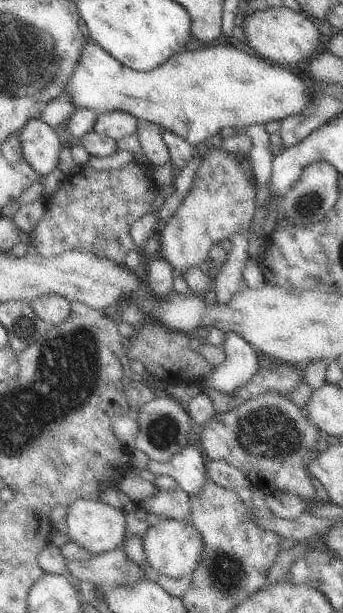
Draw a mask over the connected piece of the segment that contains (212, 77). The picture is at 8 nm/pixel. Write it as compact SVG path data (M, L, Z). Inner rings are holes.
M90 40L89 44L85 44L76 71L69 80L69 86L65 86L63 94L71 96L76 109L94 109L99 114L123 111L132 114L141 123L150 121L170 130L185 138L193 148L197 148L205 140L220 134L223 128L245 128L273 120L282 121L305 110L311 104L307 81L290 72L289 68L250 56L235 46L235 42L232 42L232 46L227 44L203 50L181 51L153 70L136 71L115 60L113 55Z

